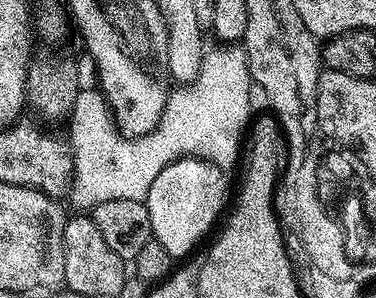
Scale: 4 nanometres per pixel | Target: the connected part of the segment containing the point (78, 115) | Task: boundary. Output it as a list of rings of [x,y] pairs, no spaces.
[[[210,47],[201,58],[201,69],[196,78],[184,86],[177,86],[170,91],[169,101],[165,103],[165,112],[153,132],[145,136],[130,138],[122,136],[113,123],[113,113],[96,87],[82,87],[75,98],[74,108],[68,117],[69,133],[67,139],[73,149],[73,183],[71,200],[85,210],[92,210],[103,202],[115,198],[131,198],[144,200],[151,190],[151,182],[159,178],[159,174],[171,163],[183,159],[184,156],[196,156],[198,160],[210,160],[222,170],[236,169],[242,154],[243,137],[251,123],[251,111],[248,104],[248,90],[251,83],[249,63],[240,47]]]

